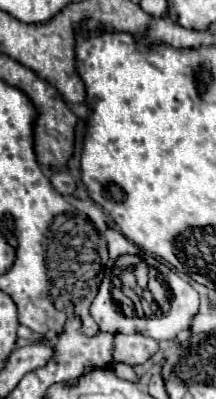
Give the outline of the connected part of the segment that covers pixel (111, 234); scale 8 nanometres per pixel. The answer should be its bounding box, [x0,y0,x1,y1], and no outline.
[106,228,138,260]

